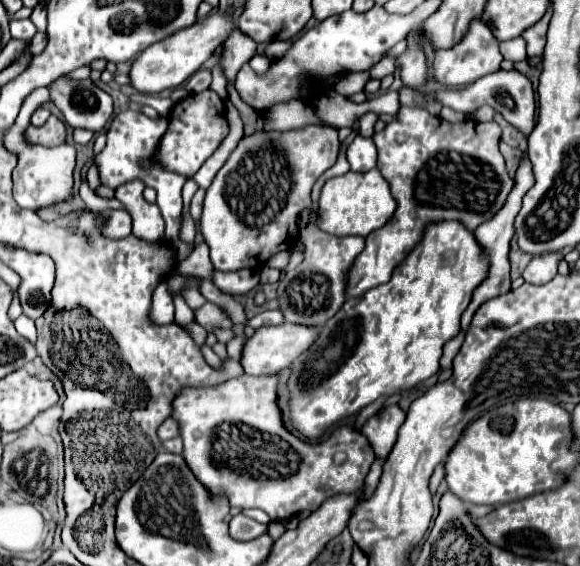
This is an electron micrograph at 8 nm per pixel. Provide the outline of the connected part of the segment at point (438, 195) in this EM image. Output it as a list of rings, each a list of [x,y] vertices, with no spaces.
[[[401,107],[401,113],[397,113],[397,117],[391,123],[387,123],[383,131],[373,135],[379,153],[377,169],[389,181],[393,197],[397,199],[397,209],[387,225],[367,235],[365,249],[357,255],[355,263],[347,273],[347,285],[345,285],[347,297],[361,297],[367,289],[387,283],[391,279],[395,265],[399,265],[407,257],[407,253],[419,243],[427,223],[439,219],[457,219],[463,221],[467,229],[473,231],[503,207],[513,187],[513,179],[507,175],[505,161],[499,151],[499,137],[501,137],[501,127],[495,121],[449,123],[441,117],[429,115],[425,109],[411,109],[411,107]]]

